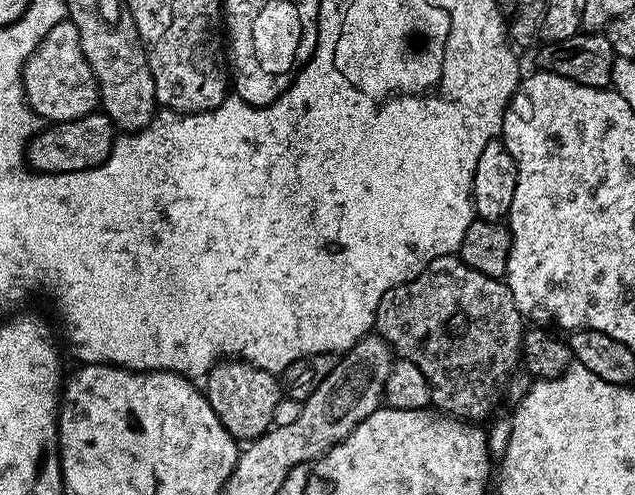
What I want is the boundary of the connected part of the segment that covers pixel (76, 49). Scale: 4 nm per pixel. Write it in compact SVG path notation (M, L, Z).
M64 19L38 42L34 54L24 63L22 73L24 98L29 108L44 122L77 120L97 111L100 91L96 88L96 79L82 54L82 44L78 38L78 26Z

